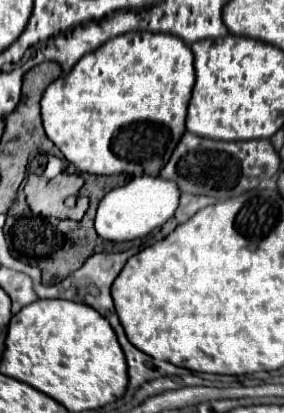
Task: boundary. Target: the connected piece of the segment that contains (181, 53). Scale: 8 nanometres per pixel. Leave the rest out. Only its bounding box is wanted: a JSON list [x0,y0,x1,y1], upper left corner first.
[41,31,193,175]

